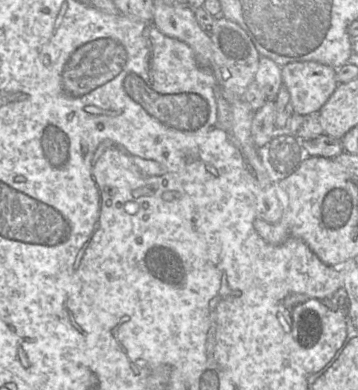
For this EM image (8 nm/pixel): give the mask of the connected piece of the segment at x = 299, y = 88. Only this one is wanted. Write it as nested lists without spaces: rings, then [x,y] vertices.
[[[316,61],[288,63],[281,67],[281,75],[298,115],[319,111],[338,85],[336,69]]]

